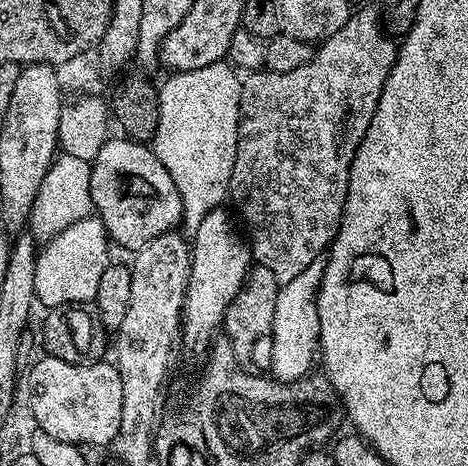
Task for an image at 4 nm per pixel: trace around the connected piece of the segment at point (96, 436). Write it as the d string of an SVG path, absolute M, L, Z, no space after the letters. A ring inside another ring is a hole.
M52 355L41 358L28 375L35 426L50 437L58 437L58 441L85 448L115 444L118 425L122 425L122 377L115 362L70 364Z

